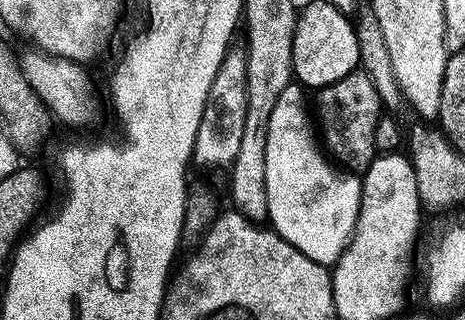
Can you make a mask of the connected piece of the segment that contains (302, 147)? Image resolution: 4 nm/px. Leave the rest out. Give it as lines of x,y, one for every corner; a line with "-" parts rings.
299,84
286,87
274,115
270,115
270,135
266,139
268,216
271,228
302,255
319,265
334,267
356,234
364,183
357,174
337,167
326,156
314,132
310,101
304,96
305,90

